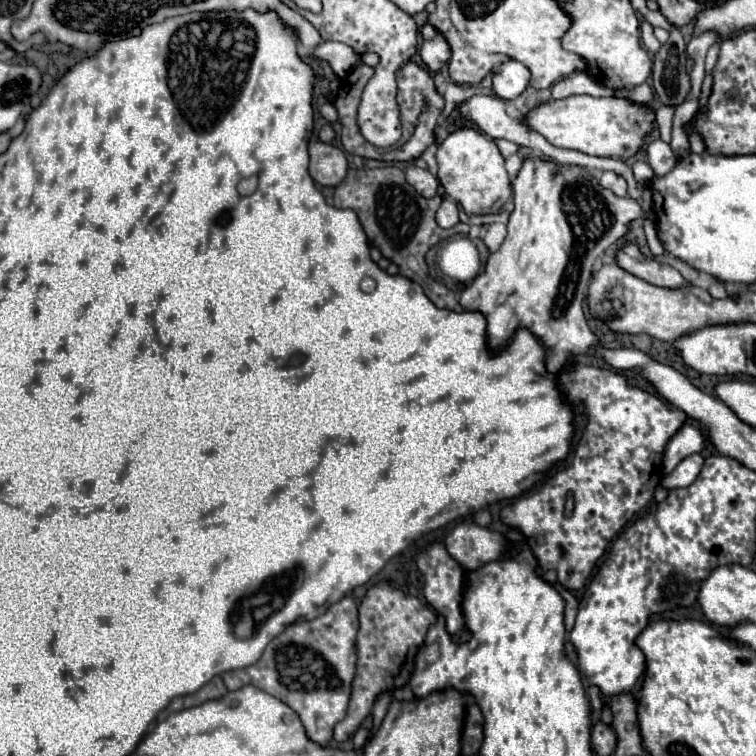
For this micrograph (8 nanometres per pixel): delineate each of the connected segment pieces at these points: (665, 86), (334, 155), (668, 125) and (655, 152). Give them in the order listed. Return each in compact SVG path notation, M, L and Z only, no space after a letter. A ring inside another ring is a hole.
M642 12L642 16L652 24L666 28L670 32L668 42L654 56L652 84L664 106L680 106L690 94L690 76L686 70L686 44L676 26L670 26L660 12Z
M312 140L308 144L310 166L308 172L318 186L338 186L348 172L346 156L340 148L332 144L322 144L320 140Z
M658 108L656 110L656 122L660 126L660 138L670 142L670 132L672 132L672 116L674 112L670 112L670 108Z
M662 140L650 142L646 152L648 152L648 164L654 168L656 176L664 176L676 164L676 156L674 156L670 144L666 144Z

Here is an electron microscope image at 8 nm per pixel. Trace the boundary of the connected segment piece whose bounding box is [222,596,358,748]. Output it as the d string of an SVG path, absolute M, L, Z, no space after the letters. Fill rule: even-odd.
M346 596L342 598L342 602L332 604L322 616L310 622L290 624L266 646L262 658L256 664L222 674L224 684L254 684L264 692L276 696L300 716L306 728L306 736L322 748L328 748L334 726L346 716L348 700L352 694L352 680L356 674L356 616L356 604L352 598Z

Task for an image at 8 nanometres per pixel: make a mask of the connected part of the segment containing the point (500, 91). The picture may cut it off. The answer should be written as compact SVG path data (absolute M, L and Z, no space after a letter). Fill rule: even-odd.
M516 60L500 64L492 74L492 90L502 100L518 98L530 84L530 70Z

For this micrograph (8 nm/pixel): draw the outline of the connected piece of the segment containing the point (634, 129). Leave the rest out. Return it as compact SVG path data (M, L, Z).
M568 96L564 100L542 102L528 110L524 124L542 134L550 144L558 148L578 150L590 156L610 156L610 158L630 158L638 152L644 136L652 130L654 114L642 104L630 102L626 98L592 98L592 96Z

